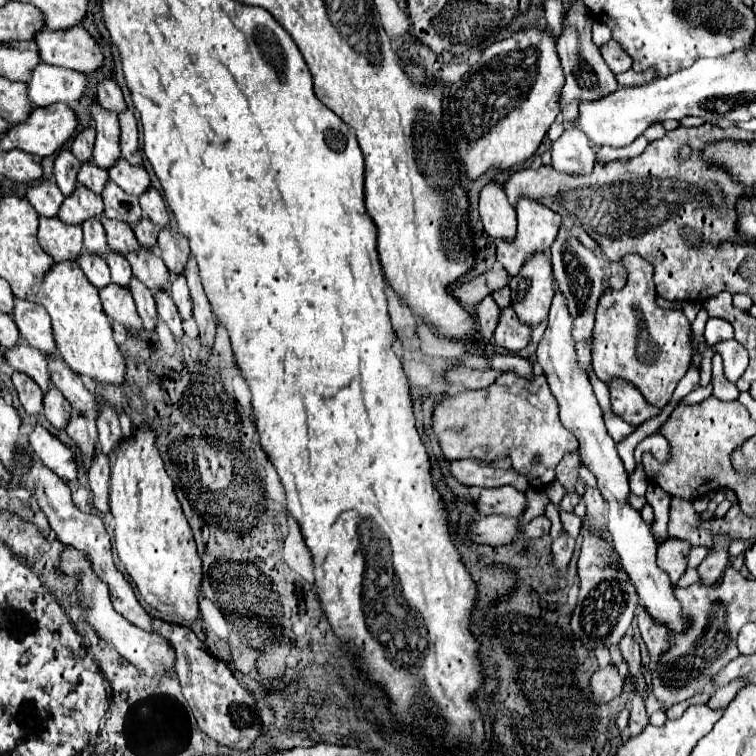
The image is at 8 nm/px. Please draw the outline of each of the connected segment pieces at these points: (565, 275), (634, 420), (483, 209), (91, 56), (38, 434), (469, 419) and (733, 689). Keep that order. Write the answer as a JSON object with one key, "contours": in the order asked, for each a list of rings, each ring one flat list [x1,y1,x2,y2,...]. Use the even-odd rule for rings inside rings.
{"contours":[[[565,231,557,235,551,247,551,263,553,263,553,275,557,283,561,283,561,291,567,297,569,311,575,319,573,337,575,341,589,341,595,321,595,307,601,291,609,287,621,287,621,283,625,283,625,271,621,271,619,263,599,261,589,249,585,249,573,235]],[[613,379,613,383,609,383,609,391,611,391,613,411,617,415,621,415,627,423,631,423,633,427,637,427,637,425,645,423,647,419,653,419,661,413,659,407,647,403,645,397,629,383,621,383,619,379]],[[489,183,481,189,479,213,489,237,503,241,515,239,515,209,509,205,501,185]],[[81,25,59,31,41,29,35,35,35,43,39,47,41,61,49,65,91,73,103,63,99,45]],[[35,425,33,433,29,435,29,443,47,469,61,479,77,479,77,461,73,459,73,449,69,445,59,441,41,425]],[[501,373,487,389,445,397,433,409,431,427,447,461,471,457,493,463,511,459,511,467,527,477,529,487,533,489,553,483,555,467,567,453,577,451,577,439,563,427,559,411,555,409,555,397,549,391,543,373,535,375,531,381,513,373]],[[739,677,739,679,735,679,735,681,731,681,729,685,721,687,721,689,719,689,711,699,709,699,709,703,707,703,707,705,709,705,711,709,717,709,717,707,719,707,719,709,723,709,723,707,727,707,727,703,729,703,729,701,735,697,735,693,739,691,741,681,743,681,743,679]]]}

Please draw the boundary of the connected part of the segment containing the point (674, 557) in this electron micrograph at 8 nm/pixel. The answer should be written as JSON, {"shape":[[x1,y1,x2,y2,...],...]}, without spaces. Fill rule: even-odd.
{"shape":[[669,539,657,551,657,565,669,575,673,585,677,585,679,577,685,571,685,555,689,549,691,549,689,543,679,539]]}

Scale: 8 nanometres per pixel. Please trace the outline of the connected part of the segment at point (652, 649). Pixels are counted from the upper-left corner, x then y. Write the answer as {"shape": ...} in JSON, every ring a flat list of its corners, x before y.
{"shape":[[643,607,637,613,637,621,641,637,649,649,649,655,659,657,663,651,669,649,669,629,665,629,665,625,655,623,653,617]]}

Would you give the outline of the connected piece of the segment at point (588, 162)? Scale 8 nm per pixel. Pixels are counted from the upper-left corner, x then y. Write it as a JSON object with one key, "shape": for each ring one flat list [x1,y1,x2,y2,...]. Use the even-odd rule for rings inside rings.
{"shape":[[567,127,551,147,553,169,571,175,589,175,595,167,595,153,583,131]]}

